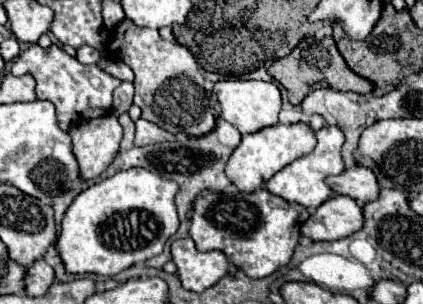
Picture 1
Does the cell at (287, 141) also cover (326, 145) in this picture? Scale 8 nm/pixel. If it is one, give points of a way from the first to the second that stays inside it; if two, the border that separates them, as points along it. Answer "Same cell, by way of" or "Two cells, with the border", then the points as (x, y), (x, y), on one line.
Two cells, with the border (265, 186), (267, 181), (275, 173), (281, 171), (283, 167), (297, 159), (302, 159), (315, 149), (315, 132)

